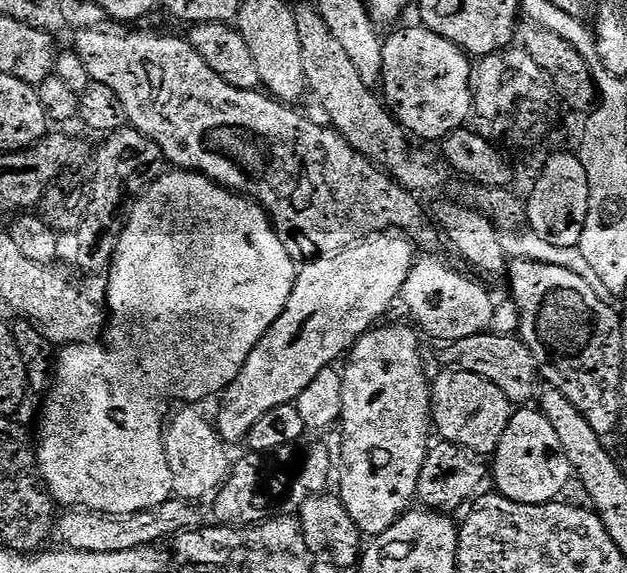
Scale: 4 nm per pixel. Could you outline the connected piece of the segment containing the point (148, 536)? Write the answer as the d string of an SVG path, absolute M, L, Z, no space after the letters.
M170 498L161 507L161 510L156 511L141 511L137 514L126 516L110 516L94 514L92 511L71 510L67 515L64 514L58 519L57 536L61 538L62 542L68 549L77 551L93 551L93 552L121 552L129 551L131 548L157 544L157 541L165 538L172 538L179 531L196 530L198 527L204 525L205 518L203 518L200 507L188 503L178 498Z

